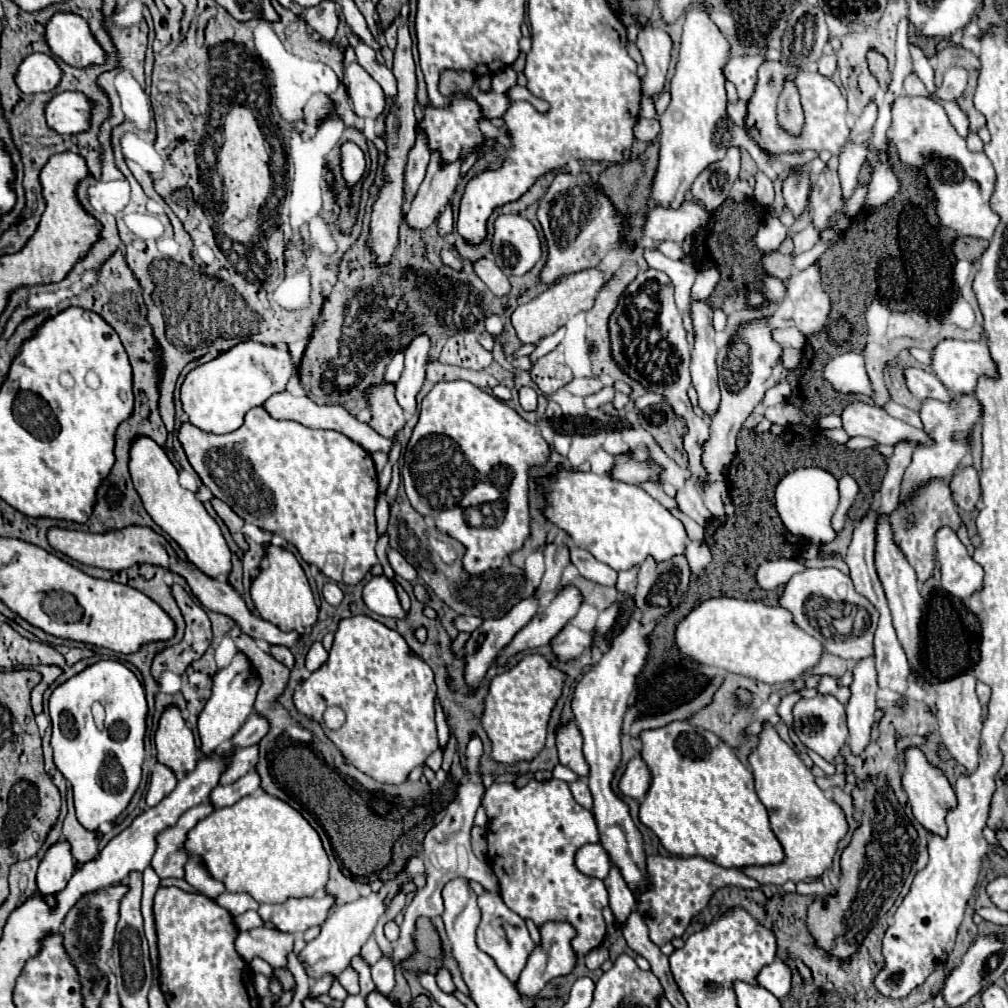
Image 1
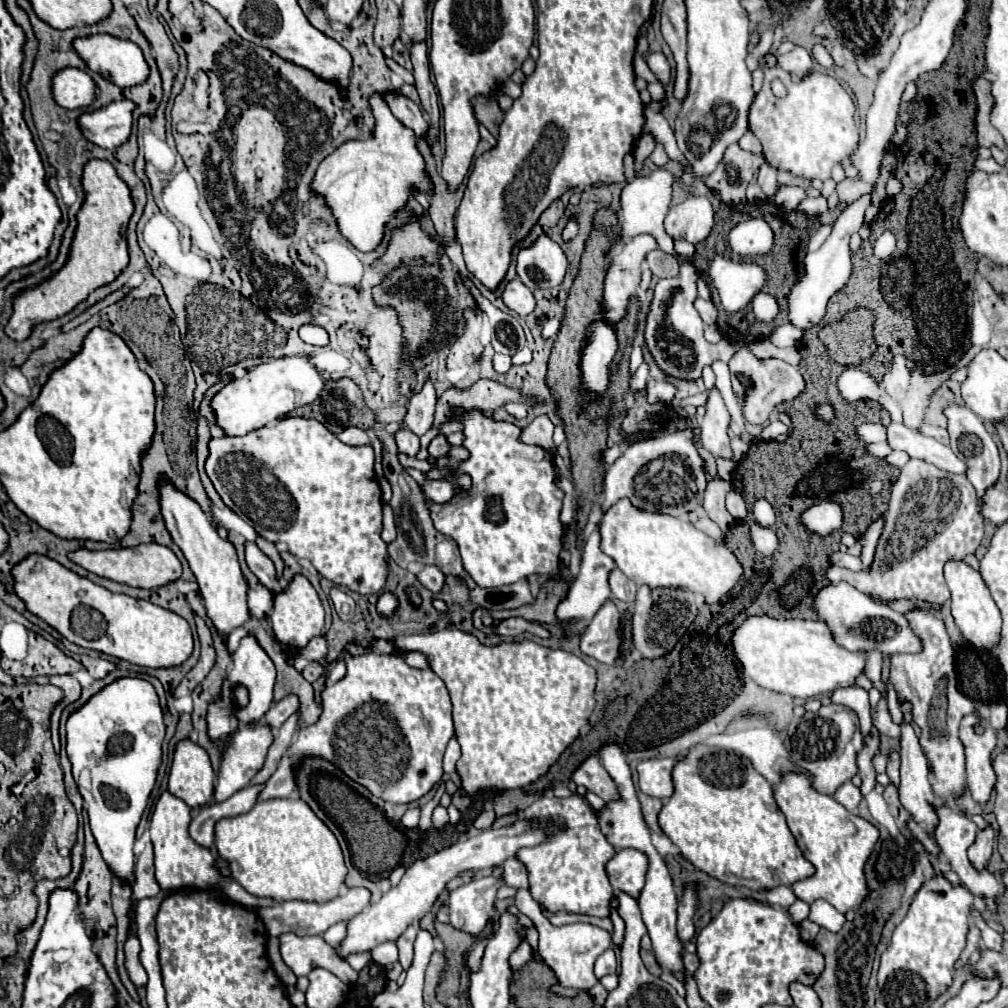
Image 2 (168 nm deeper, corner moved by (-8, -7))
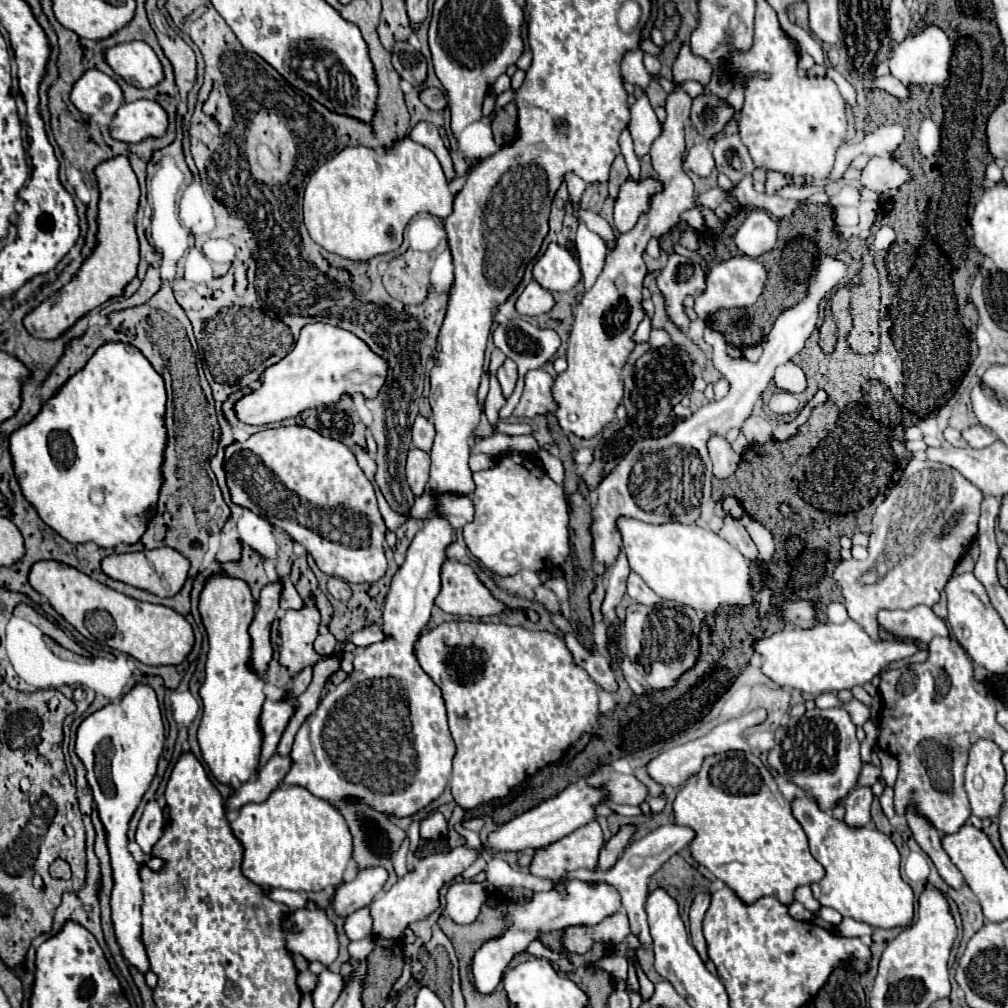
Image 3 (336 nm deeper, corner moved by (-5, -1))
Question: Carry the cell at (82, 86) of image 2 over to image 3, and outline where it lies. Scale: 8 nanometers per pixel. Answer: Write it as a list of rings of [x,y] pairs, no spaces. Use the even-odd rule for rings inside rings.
[[[92,69],[84,71],[84,75],[80,75],[80,79],[72,85],[70,99],[74,107],[86,115],[114,115],[114,111],[122,105],[122,89],[108,75]]]

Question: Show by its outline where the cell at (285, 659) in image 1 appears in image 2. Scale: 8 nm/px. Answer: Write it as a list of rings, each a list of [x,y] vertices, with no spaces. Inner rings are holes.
[[[309,663],[305,669],[303,669],[303,677],[309,681],[309,683],[315,683],[319,677],[327,675],[327,669],[319,663]]]

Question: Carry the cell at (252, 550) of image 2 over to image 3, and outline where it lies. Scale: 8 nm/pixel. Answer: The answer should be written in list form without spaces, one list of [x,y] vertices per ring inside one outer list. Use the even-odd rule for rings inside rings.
[[[280,579],[282,583],[282,593],[280,593],[280,609],[300,609],[304,605],[302,597],[298,595],[298,591],[294,589],[294,585],[288,579]]]

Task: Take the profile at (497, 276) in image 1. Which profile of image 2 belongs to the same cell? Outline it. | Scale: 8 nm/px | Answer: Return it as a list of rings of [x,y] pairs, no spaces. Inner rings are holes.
[[[515,279],[515,281],[511,281],[507,287],[505,287],[505,291],[503,291],[503,301],[505,301],[505,305],[511,309],[511,311],[515,311],[517,315],[521,315],[521,317],[525,317],[525,315],[529,315],[533,309],[535,309],[535,297],[533,297],[533,291],[529,289],[529,287],[525,287],[519,279]]]

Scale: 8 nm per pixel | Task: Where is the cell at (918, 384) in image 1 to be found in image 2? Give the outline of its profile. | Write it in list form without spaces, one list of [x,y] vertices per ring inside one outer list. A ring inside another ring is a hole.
[[[951,405],[945,409],[945,415],[949,419],[949,435],[951,435],[951,449],[953,453],[967,461],[969,465],[969,473],[967,473],[967,479],[971,481],[971,485],[975,487],[977,495],[979,495],[979,501],[983,499],[985,491],[991,489],[997,479],[999,479],[999,469],[1001,469],[1001,463],[999,463],[999,451],[997,451],[997,445],[993,441],[993,437],[987,433],[983,421],[979,417],[975,417],[975,413],[971,413],[967,407],[961,407],[961,405]]]

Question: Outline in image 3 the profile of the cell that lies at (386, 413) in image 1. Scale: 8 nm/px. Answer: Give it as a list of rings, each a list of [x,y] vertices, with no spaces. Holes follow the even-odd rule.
[[[412,447],[408,451],[408,459],[406,459],[406,477],[408,477],[408,483],[414,491],[414,495],[420,495],[426,489],[428,467],[430,467],[428,451],[420,451],[418,447]]]

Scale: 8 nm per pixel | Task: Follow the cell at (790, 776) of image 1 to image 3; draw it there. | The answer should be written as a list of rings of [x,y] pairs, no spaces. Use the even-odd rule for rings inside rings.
[[[808,795],[792,801],[792,815],[810,841],[810,853],[826,869],[824,879],[810,885],[820,905],[872,927],[890,929],[912,921],[914,893],[900,877],[900,855],[888,835],[876,827],[848,827],[830,811],[820,811],[818,803]]]

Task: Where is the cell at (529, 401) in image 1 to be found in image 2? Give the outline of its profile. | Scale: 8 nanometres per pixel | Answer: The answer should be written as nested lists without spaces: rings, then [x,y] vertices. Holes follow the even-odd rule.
[[[541,415],[541,417],[535,417],[527,427],[521,429],[519,441],[527,445],[537,445],[545,451],[553,451],[555,445],[551,437],[553,437],[553,423],[549,421],[549,417]]]

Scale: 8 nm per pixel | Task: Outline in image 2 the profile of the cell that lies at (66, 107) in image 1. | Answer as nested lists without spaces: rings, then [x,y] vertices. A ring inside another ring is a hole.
[[[123,99],[113,101],[93,113],[83,113],[79,119],[81,131],[91,143],[103,149],[115,149],[123,145],[131,135],[135,107],[137,105],[133,101]]]

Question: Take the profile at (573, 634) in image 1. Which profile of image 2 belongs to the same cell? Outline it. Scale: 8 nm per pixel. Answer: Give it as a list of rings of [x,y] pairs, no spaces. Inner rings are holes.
[[[611,599],[591,619],[587,633],[581,637],[581,651],[601,663],[615,663],[619,655],[619,609]]]

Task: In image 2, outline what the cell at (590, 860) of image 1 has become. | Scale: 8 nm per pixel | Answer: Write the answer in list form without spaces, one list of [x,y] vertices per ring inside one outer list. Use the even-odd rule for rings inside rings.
[[[621,849],[607,863],[607,875],[615,891],[623,891],[633,899],[639,899],[639,893],[645,885],[649,859],[637,849]]]

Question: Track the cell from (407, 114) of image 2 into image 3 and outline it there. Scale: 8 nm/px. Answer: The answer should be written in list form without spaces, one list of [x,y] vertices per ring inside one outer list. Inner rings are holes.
[[[426,121],[416,123],[414,127],[410,127],[408,137],[410,137],[412,141],[416,141],[416,143],[428,147],[428,149],[438,157],[438,161],[440,161],[440,165],[442,165],[442,169],[444,169],[446,179],[452,179],[454,171],[452,171],[450,153],[448,153],[448,149],[444,147],[444,143],[442,143],[442,139],[440,139],[440,135],[438,135],[438,129],[436,129],[432,123],[426,123]]]

